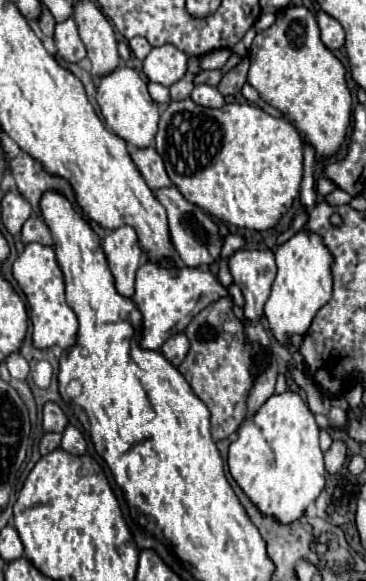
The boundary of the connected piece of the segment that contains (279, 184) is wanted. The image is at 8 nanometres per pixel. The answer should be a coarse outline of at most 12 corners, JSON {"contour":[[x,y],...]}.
{"contour":[[172,101],[154,149],[186,201],[272,229],[302,139],[248,103]]}

